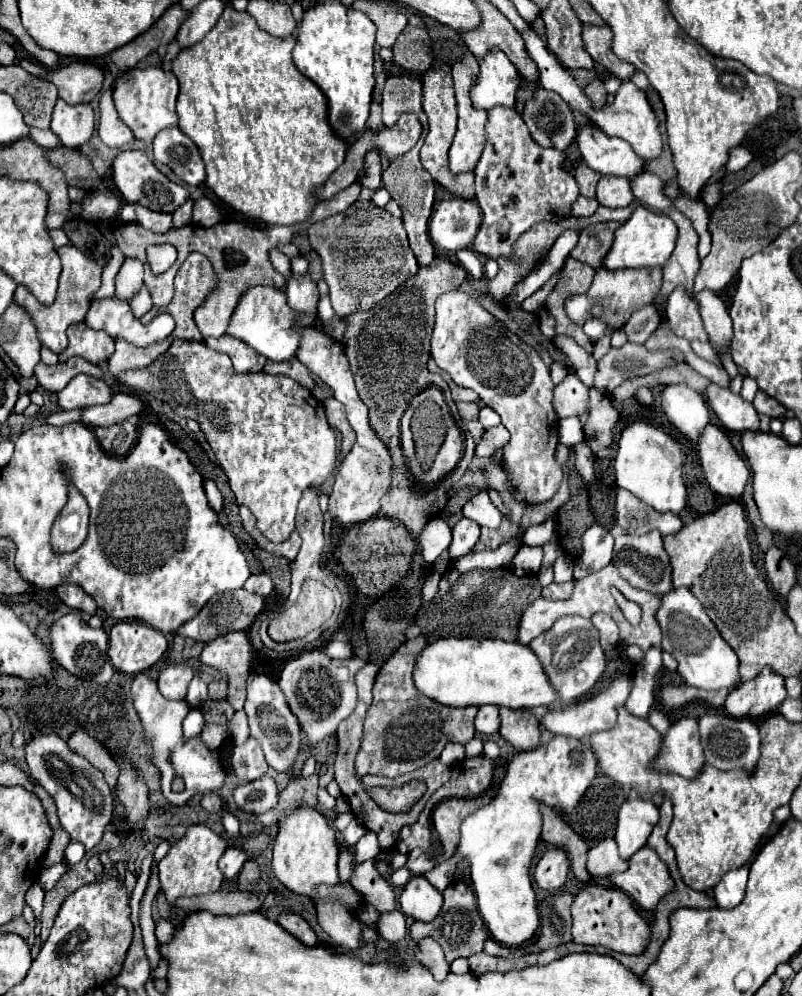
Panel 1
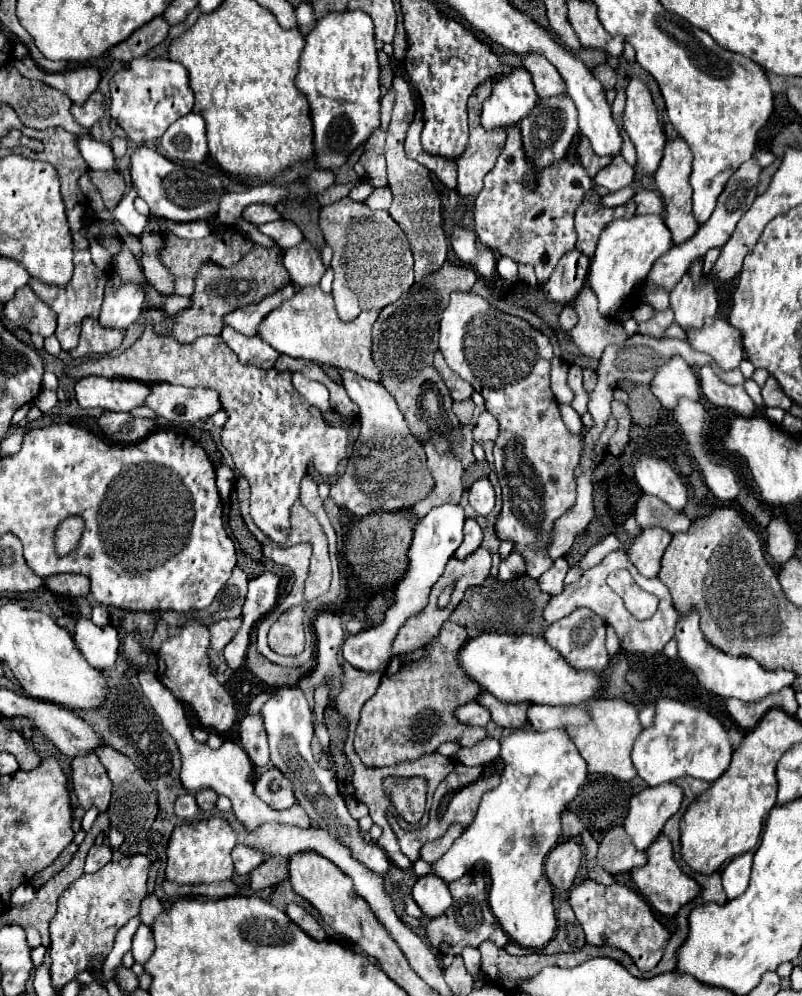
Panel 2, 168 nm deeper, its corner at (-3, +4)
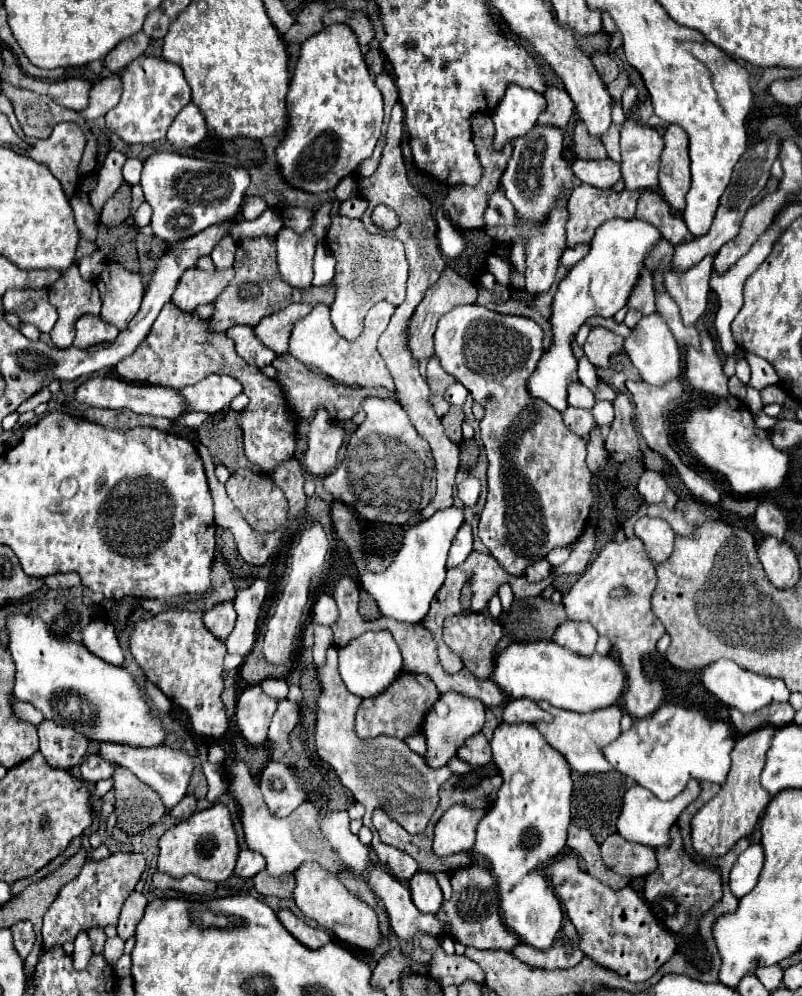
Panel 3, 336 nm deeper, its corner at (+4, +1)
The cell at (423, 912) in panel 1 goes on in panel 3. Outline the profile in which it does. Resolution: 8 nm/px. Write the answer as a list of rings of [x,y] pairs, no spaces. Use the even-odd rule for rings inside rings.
[[[418,871],[410,879],[410,893],[412,893],[414,905],[422,913],[436,913],[442,907],[444,899],[442,899],[442,891],[440,891],[440,885],[438,885],[434,873]]]

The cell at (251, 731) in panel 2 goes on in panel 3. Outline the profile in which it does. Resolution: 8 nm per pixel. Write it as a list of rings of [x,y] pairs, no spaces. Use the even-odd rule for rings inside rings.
[[[260,685],[246,687],[238,697],[236,723],[250,745],[264,745],[278,699],[266,695]]]

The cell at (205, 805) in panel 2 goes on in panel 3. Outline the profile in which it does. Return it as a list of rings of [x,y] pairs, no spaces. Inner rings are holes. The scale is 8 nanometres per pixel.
[[[184,797],[176,807],[172,807],[168,813],[176,819],[188,819],[196,811],[196,799],[194,797]]]

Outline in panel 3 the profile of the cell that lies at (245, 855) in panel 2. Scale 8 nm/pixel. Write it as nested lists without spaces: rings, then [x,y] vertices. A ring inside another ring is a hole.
[[[242,849],[240,855],[238,855],[238,863],[236,863],[234,873],[236,873],[238,877],[248,879],[248,877],[258,875],[264,867],[266,867],[266,859],[264,859],[260,853],[250,851],[250,849]]]

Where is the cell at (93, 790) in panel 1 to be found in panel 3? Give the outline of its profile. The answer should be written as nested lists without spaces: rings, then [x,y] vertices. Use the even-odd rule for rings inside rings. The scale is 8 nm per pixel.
[[[98,753],[88,755],[88,757],[82,761],[82,765],[80,765],[82,779],[88,781],[88,783],[98,783],[98,781],[102,781],[102,779],[112,777],[114,769],[116,769],[116,763],[102,759]]]

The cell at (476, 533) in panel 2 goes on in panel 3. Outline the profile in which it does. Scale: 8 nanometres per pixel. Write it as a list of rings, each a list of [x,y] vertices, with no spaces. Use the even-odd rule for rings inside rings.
[[[464,523],[458,531],[458,535],[454,537],[452,541],[452,547],[450,547],[450,553],[448,553],[448,561],[446,561],[446,567],[458,567],[460,563],[464,563],[466,555],[472,551],[472,529],[468,523]]]

